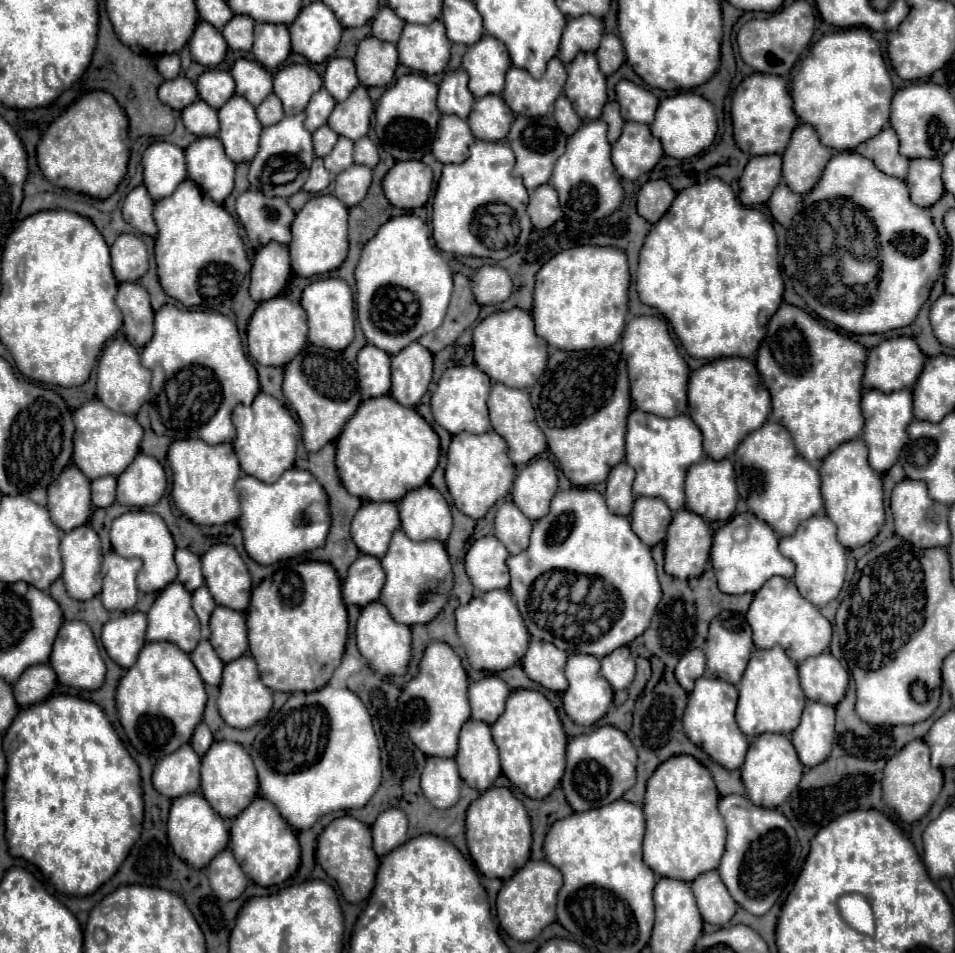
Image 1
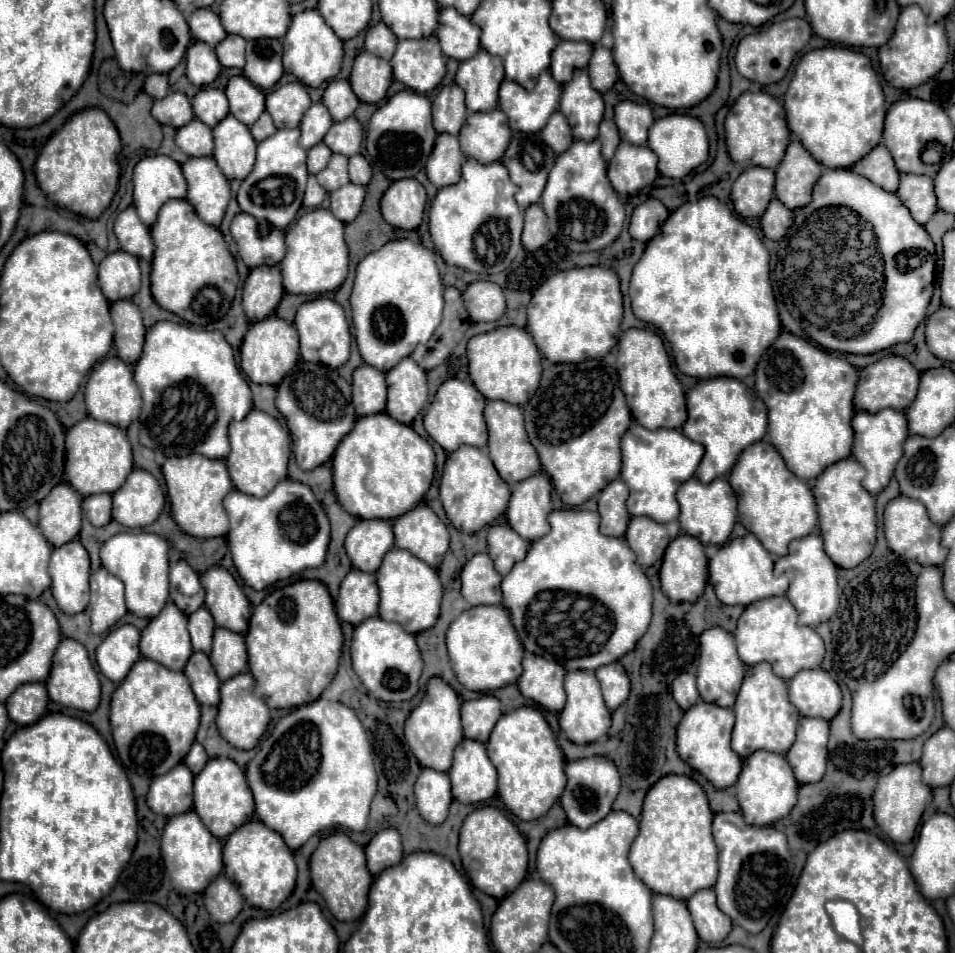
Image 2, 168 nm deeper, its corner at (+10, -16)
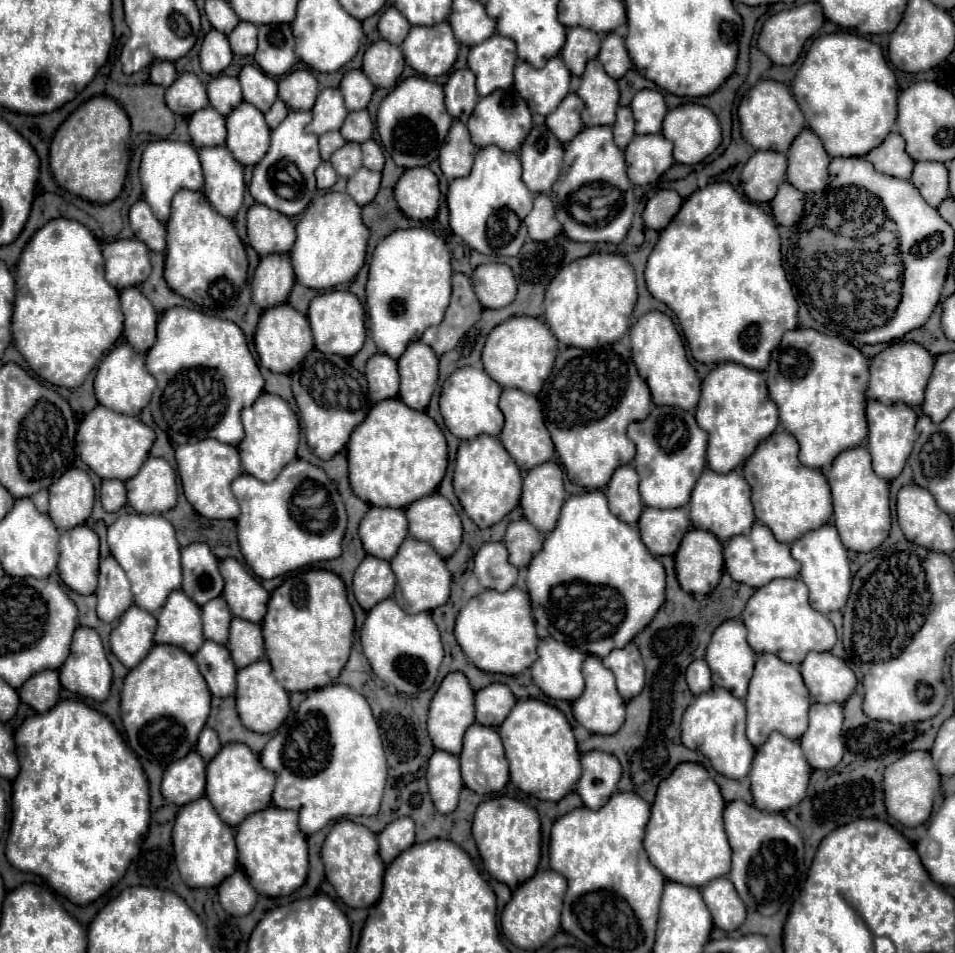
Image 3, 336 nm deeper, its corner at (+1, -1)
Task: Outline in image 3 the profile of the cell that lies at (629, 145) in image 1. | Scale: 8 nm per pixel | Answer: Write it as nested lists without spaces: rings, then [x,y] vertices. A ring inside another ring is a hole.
[[[661,133],[635,135],[625,149],[627,175],[633,185],[655,183],[671,165],[671,141]]]

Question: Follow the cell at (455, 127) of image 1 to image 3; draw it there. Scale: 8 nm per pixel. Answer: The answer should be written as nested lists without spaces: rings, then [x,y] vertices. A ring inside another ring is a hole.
[[[455,121],[447,133],[447,139],[439,151],[439,165],[447,179],[465,177],[471,171],[475,157],[475,145],[469,131],[461,121]]]

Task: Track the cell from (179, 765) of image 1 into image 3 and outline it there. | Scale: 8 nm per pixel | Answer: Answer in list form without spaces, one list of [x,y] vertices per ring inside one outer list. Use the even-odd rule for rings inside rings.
[[[187,753],[187,757],[171,763],[165,769],[161,795],[175,805],[187,805],[203,795],[205,789],[205,761],[195,753]]]

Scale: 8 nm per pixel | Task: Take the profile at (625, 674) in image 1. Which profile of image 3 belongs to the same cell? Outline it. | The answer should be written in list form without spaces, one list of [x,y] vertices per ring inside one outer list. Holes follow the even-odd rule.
[[[629,643],[623,649],[613,649],[601,661],[603,661],[603,665],[607,665],[613,671],[613,675],[617,679],[619,695],[625,701],[629,701],[631,697],[641,693],[643,681],[645,681],[645,665],[643,665],[643,659],[641,659],[635,643]]]

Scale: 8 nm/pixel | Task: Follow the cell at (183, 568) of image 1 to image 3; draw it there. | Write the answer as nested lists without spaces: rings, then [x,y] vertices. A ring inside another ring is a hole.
[[[191,543],[181,551],[183,591],[195,603],[207,603],[223,591],[223,577],[219,575],[219,559],[205,543]]]

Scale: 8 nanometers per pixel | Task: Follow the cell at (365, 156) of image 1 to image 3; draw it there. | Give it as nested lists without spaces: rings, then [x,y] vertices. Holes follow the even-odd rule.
[[[373,139],[361,143],[361,151],[363,151],[363,165],[367,169],[371,169],[371,171],[381,171],[383,169],[385,157],[383,157],[381,147]]]

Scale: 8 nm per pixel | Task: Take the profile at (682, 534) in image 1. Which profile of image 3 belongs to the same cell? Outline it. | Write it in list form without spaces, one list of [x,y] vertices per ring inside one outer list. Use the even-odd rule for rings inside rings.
[[[689,529],[673,557],[683,591],[709,593],[717,587],[723,571],[723,547],[713,533]]]

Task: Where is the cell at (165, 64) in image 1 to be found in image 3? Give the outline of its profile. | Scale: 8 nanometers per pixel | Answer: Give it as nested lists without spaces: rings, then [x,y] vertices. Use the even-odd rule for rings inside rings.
[[[155,61],[151,65],[151,81],[155,85],[163,85],[163,87],[169,87],[177,77],[177,71],[175,71],[175,65],[171,61]]]

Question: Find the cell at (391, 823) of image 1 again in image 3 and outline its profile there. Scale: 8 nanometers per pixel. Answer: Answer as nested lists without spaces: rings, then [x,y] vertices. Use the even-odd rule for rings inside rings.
[[[399,817],[391,821],[379,835],[379,855],[389,865],[403,849],[415,843],[415,823],[411,817]]]

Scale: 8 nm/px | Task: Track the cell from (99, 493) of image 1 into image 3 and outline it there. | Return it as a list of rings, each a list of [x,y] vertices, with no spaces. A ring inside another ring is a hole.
[[[103,481],[101,503],[105,511],[119,511],[125,505],[125,483],[123,481]]]

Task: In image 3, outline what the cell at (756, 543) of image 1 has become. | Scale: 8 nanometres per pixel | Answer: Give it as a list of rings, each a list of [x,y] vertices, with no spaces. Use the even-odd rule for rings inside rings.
[[[755,523],[749,535],[731,537],[731,541],[725,543],[723,557],[725,557],[725,569],[731,575],[731,579],[739,581],[739,583],[745,583],[753,589],[763,587],[763,585],[771,583],[773,579],[799,577],[799,569],[801,569],[801,565],[791,557],[789,545],[779,543],[773,537],[771,529],[767,529],[763,523]]]

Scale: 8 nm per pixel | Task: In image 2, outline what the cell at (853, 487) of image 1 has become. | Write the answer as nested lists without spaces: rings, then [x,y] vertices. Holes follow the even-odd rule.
[[[846,458],[826,468],[826,472],[822,472],[814,484],[818,528],[824,538],[824,548],[834,564],[842,568],[858,566],[876,546],[876,502],[874,496],[862,488],[864,474],[864,468],[854,458]]]

